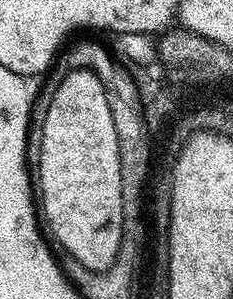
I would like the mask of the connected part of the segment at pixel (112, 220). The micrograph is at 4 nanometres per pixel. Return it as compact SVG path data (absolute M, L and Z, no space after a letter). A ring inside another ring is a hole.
M70 70L67 74L63 75L59 81L60 83L58 83L57 86L54 86L54 89L52 90L50 108L46 112L46 124L42 128L42 148L40 149L40 160L38 163L38 169L40 169L40 186L38 182L38 202L46 206L47 219L50 220L51 227L54 228L54 233L57 236L57 242L62 244L62 247L65 248L65 251L74 256L74 258L86 268L96 271L103 271L110 269L110 267L114 264L116 257L119 254L119 246L123 242L122 172L120 171L120 145L118 144L118 132L114 132L114 116L110 116L110 104L106 100L106 88L102 88L102 80L98 80L98 76L93 72L93 70Z

